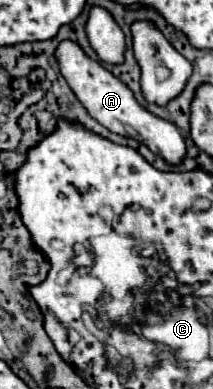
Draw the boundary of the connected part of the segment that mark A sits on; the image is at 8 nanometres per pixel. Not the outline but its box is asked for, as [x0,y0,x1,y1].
[54,40,186,164]

